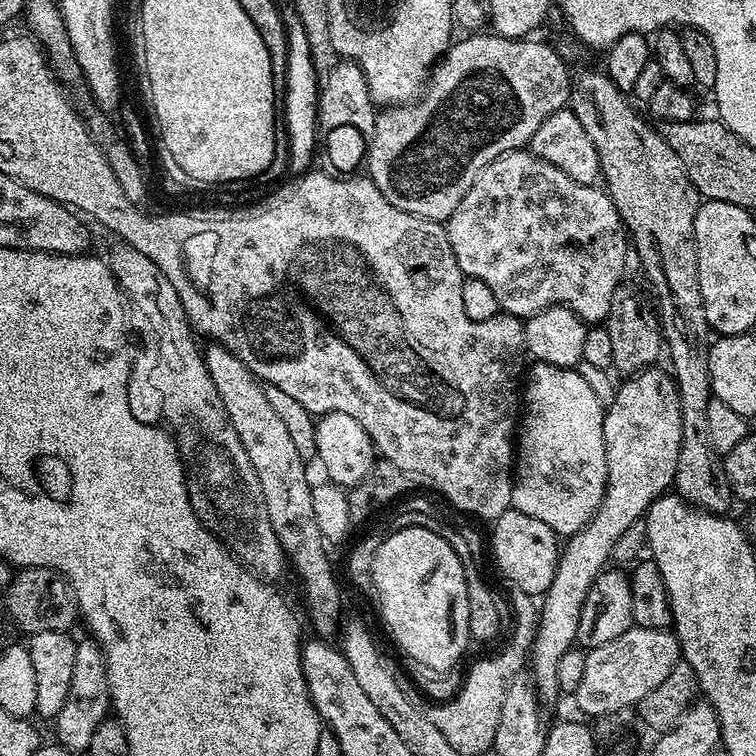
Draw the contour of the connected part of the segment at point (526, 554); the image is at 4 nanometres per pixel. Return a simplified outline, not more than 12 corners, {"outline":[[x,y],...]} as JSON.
{"outline":[[511,507],[491,525],[492,556],[533,598],[554,582],[556,532]]}

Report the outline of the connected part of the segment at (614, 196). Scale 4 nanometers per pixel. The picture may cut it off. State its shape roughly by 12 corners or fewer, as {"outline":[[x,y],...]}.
{"outline":[[607,71],[570,107],[656,291],[680,395],[673,489],[725,515],[686,166]]}

